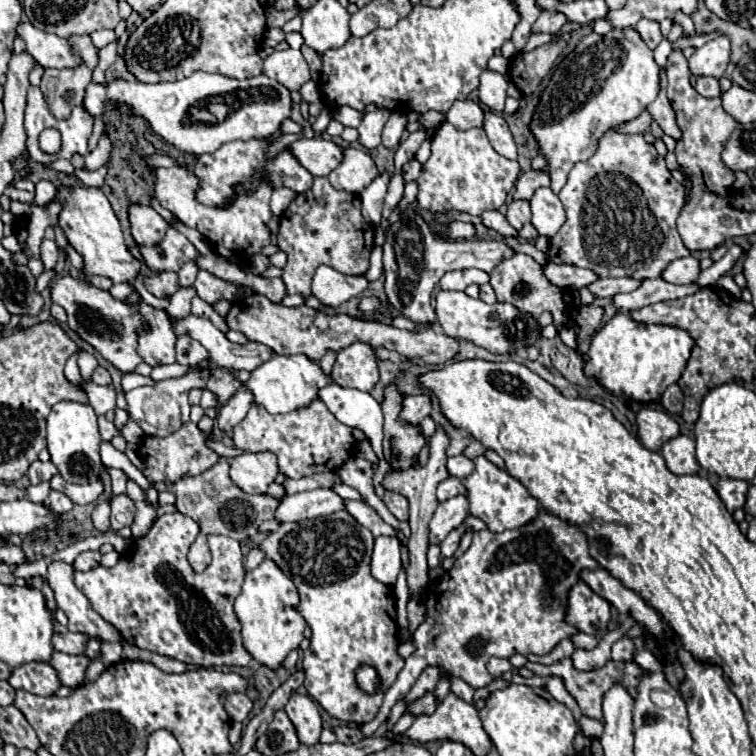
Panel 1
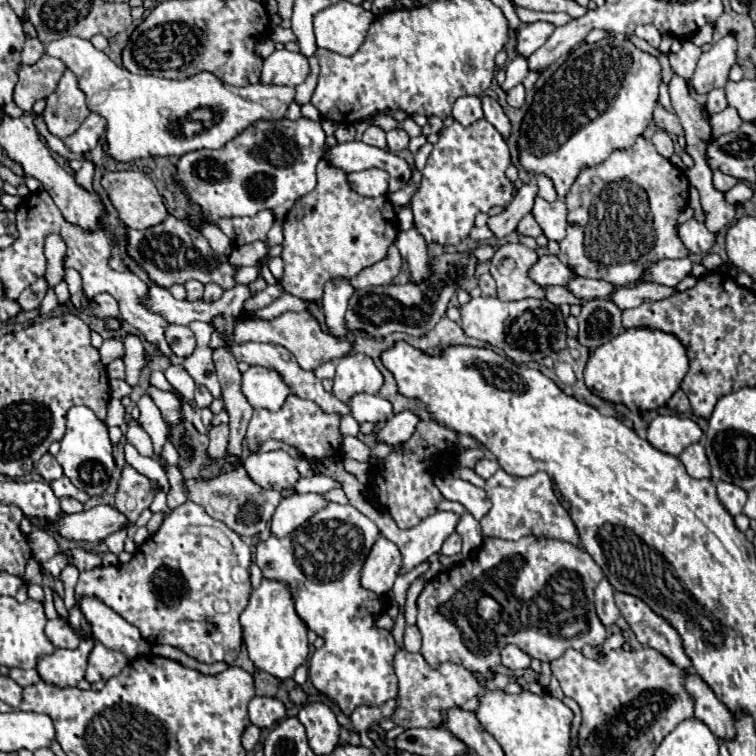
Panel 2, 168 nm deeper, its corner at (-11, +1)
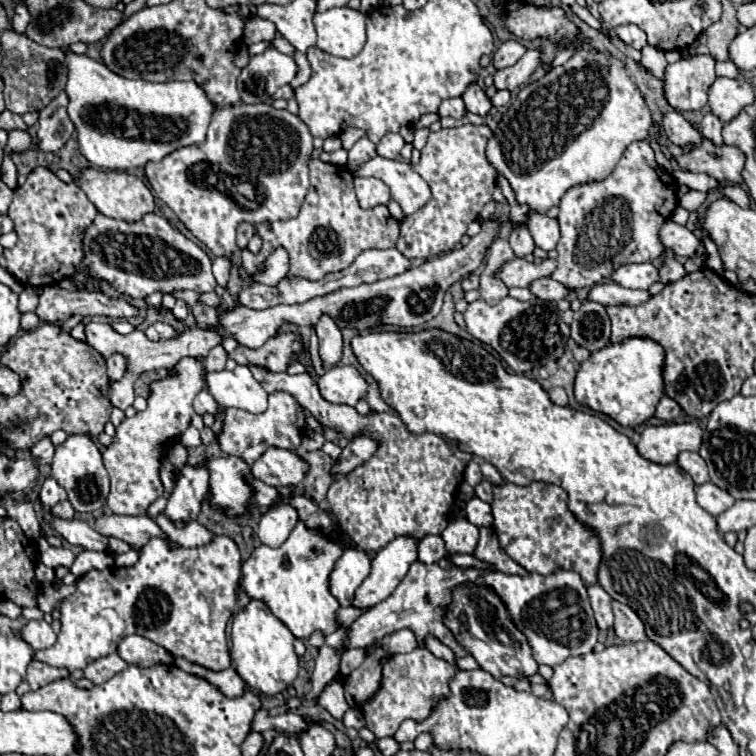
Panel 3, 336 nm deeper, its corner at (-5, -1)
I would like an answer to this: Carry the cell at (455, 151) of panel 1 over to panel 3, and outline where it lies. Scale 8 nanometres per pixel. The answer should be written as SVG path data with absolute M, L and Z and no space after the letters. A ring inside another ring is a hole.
M462 124L430 132L428 142L422 148L420 162L414 166L414 170L428 182L432 198L426 202L426 206L402 222L396 248L406 258L426 260L430 256L454 250L466 234L468 224L478 220L484 204L492 200L498 172L486 158L486 144L490 136L492 130L486 124Z

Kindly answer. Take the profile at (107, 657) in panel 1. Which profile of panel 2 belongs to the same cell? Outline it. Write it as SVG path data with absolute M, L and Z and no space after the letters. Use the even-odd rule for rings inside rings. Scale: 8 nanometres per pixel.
M100 642L94 646L88 658L88 670L86 670L86 680L96 682L96 680L108 680L116 674L122 672L122 668L128 664L126 656L122 652L110 650L102 646Z

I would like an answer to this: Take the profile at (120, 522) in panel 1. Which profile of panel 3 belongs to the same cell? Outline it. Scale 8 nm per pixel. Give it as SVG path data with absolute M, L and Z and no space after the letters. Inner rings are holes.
M182 358L176 364L176 370L176 378L164 378L150 384L152 394L148 398L148 408L132 418L126 418L116 428L112 444L102 452L104 466L110 474L110 494L106 502L114 514L142 516L148 506L162 496L162 482L158 476L160 456L164 454L168 442L176 434L182 434L190 424L194 414L192 400L204 388L204 370L196 358Z

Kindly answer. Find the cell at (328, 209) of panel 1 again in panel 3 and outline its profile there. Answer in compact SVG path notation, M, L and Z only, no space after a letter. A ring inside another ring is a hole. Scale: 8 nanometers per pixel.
M318 158L310 162L310 190L298 212L298 216L284 222L262 222L258 224L258 234L264 246L258 254L250 254L248 248L242 250L242 268L254 276L264 268L266 258L276 250L284 248L290 258L288 278L320 280L330 272L348 268L358 254L370 248L394 248L400 234L400 224L394 220L386 206L376 206L364 210L354 194L352 172L344 166L326 164Z

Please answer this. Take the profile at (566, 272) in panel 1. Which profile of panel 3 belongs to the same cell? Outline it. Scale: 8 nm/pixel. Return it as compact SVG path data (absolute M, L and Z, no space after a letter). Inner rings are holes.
M514 258L514 262L506 262L506 266L502 266L500 278L504 280L508 288L510 286L530 286L538 278L552 276L554 270L556 270L556 260L550 260L550 258L536 260L536 262Z

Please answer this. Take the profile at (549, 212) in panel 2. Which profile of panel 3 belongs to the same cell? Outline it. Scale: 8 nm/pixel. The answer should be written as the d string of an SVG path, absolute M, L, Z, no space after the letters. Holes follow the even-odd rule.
M501 174L497 176L497 184L500 186L506 200L510 202L510 208L512 208L510 220L512 220L514 224L516 224L516 222L524 224L524 226L528 228L528 232L532 234L532 238L534 238L534 242L536 242L538 248L542 248L542 250L546 250L546 252L554 250L556 244L558 244L558 238L560 238L558 220L548 218L546 214L534 212L534 210L532 210L530 206L526 206L526 204L518 204L508 180Z

